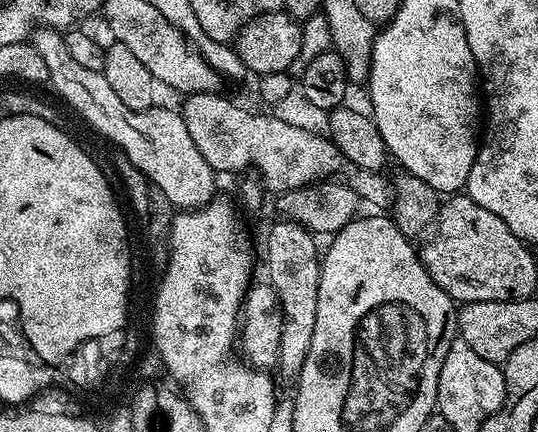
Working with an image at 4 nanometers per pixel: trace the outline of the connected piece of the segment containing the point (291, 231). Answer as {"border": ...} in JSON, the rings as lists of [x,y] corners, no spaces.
{"border":[[[276,219],[268,229],[268,250],[264,253],[264,261],[268,264],[267,284],[272,286],[278,295],[280,306],[284,312],[282,323],[282,347],[280,348],[279,372],[284,372],[289,379],[299,377],[302,365],[306,363],[306,351],[310,351],[310,339],[314,339],[314,315],[318,315],[318,283],[320,282],[321,250],[316,250],[316,241],[307,233],[305,226],[299,221]]]}

